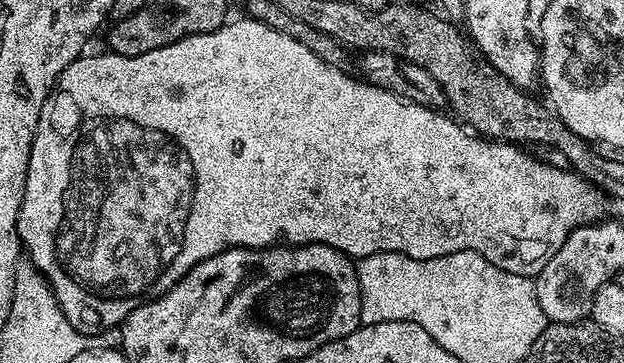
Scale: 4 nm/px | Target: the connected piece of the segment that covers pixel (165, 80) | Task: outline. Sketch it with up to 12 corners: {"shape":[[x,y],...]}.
{"shape":[[248,17],[83,53],[17,232],[77,331],[229,247],[536,277],[607,196]]}

